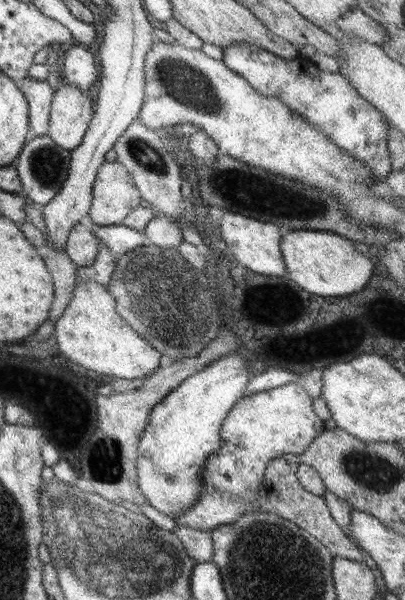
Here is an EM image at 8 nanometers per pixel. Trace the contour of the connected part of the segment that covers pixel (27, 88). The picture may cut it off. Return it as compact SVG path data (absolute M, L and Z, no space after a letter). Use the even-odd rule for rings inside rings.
M24 77L24 87L21 90L29 105L29 129L38 137L47 136L51 103L55 93L47 81L36 81L32 77Z

